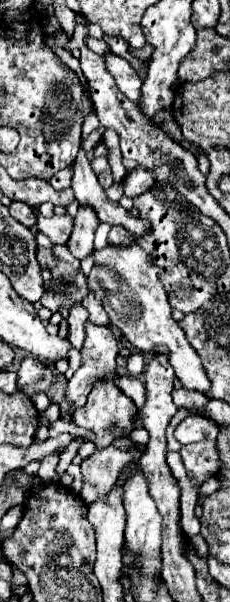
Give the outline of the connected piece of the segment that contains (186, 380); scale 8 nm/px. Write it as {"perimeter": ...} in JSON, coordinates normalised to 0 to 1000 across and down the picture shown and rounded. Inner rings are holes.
{"perimeter":[[[604,409],[561,412],[448,412],[413,415],[413,442],[396,445],[378,468],[404,478],[413,492],[448,502],[457,518],[474,522],[474,535],[526,548],[526,555],[622,585],[726,585],[743,608],[770,618],[796,645],[891,654],[917,645],[917,631],[874,605],[857,581],[813,568],[796,545],[743,525],[743,505],[726,495],[726,482],[691,465],[691,445],[657,439],[639,419]]]}

